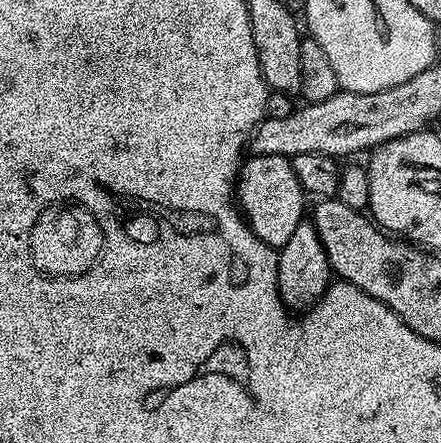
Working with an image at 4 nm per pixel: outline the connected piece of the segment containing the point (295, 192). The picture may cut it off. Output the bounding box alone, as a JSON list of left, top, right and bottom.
[234,155,306,250]

